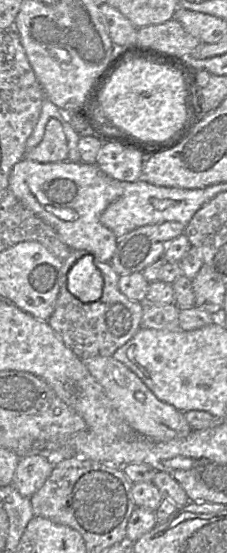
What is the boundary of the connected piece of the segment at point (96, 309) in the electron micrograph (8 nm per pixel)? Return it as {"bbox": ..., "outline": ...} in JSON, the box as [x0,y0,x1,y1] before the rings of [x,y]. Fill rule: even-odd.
{"bbox":[48,250,143,358],"outline":[[[74,250],[63,261],[60,292],[53,314],[48,320],[49,325],[57,332],[65,345],[79,358],[88,356],[113,356],[115,351],[129,341],[141,328],[143,305],[124,295],[119,288],[120,276],[115,272],[109,262],[95,259],[97,268],[104,278],[102,297],[92,303],[83,303],[68,289],[68,273],[74,264],[88,254],[84,250]]]}

